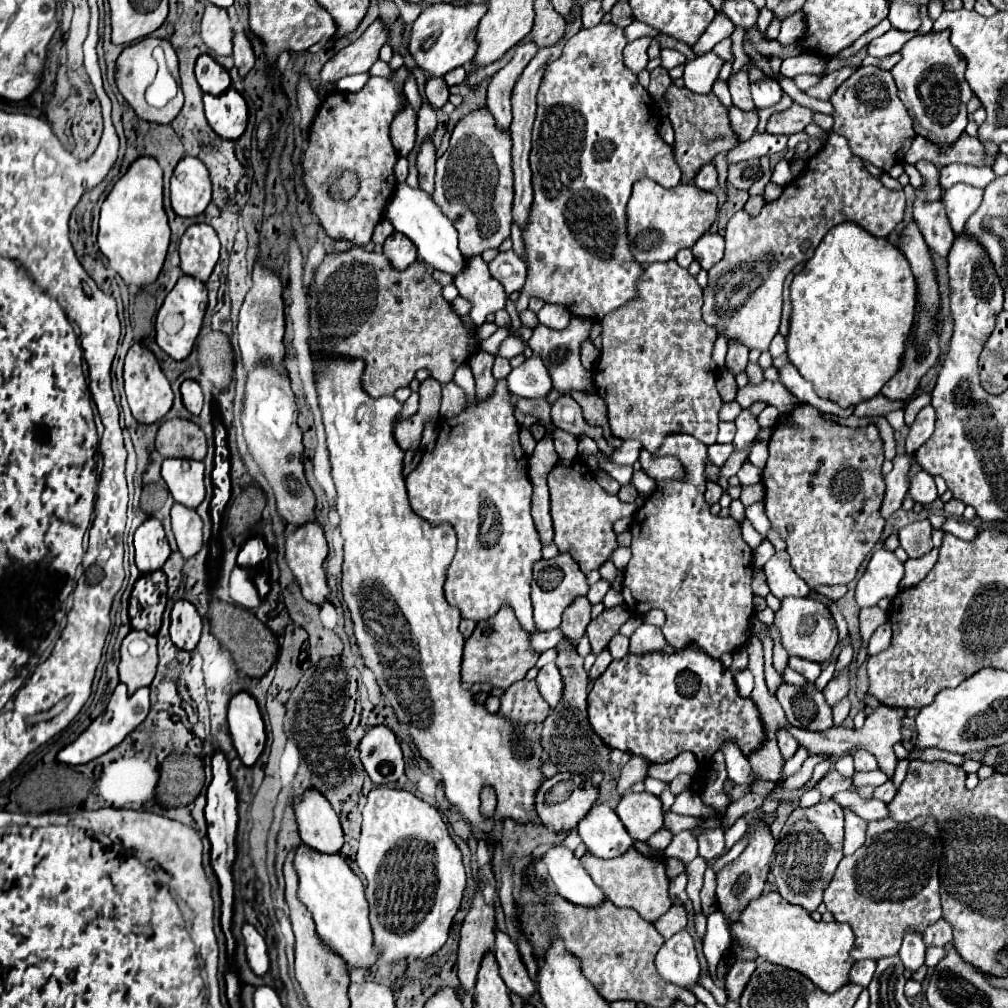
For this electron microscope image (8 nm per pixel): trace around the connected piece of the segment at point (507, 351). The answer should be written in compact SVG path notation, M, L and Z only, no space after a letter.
M507 336L507 338L501 342L497 356L513 358L513 356L517 356L517 354L521 354L521 352L523 352L523 344L521 344L521 340L517 340L515 336Z

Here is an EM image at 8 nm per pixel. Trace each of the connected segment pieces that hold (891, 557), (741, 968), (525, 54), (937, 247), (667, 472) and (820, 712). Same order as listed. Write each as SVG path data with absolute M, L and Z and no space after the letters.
M879 548L873 552L867 570L857 582L855 600L859 608L871 608L881 598L893 598L899 592L899 582L903 578L903 564L893 552Z
M737 960L733 964L733 968L725 976L725 992L727 992L729 1000L733 1000L733 1002L739 1000L749 976L755 970L755 966L757 966L755 962L743 962L743 960Z
M535 42L523 44L521 48L517 48L513 60L491 76L489 88L487 88L487 108L495 116L495 122L499 128L505 128L505 130L509 128L513 86L519 80L519 74L523 72L523 68L531 62L531 58L537 52L539 52L539 46L535 46Z
M919 192L913 204L913 218L919 224L929 248L941 258L947 258L957 236L947 222L947 214L941 202L923 202L923 192Z
M646 449L640 451L642 458L641 467L651 478L655 480L669 480L669 478L683 478L683 466L677 462L677 458L667 456L667 458L651 458L651 454Z
M781 684L775 696L787 714L789 724L813 732L823 732L833 726L831 708L813 684L809 684L807 688Z

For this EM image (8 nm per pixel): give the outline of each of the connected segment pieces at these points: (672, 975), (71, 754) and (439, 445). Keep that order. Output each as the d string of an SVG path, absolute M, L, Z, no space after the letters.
M681 930L673 938L665 940L661 950L657 952L655 966L665 982L673 982L681 988L697 984L701 968L693 946L693 938L687 930Z
M119 684L107 704L107 710L113 712L113 718L109 724L103 724L99 718L75 740L71 742L69 746L65 746L63 750L59 750L57 754L57 762L61 764L69 764L69 766L77 766L77 764L87 764L99 756L103 756L105 752L109 752L111 748L115 748L117 744L123 742L123 738L133 732L147 716L149 712L149 688L139 688L133 696L127 694L127 686L125 684Z
M463 364L457 368L455 376L453 376L453 382L459 384L459 388L467 394L467 406L461 414L457 414L455 418L445 418L439 422L439 434L437 434L437 442L433 446L433 450L427 450L423 452L417 468L407 476L407 494L409 494L409 502L411 502L411 508L427 518L431 524L439 524L439 522L451 522L457 530L457 552L455 552L455 558L447 570L447 580L445 580L445 598L451 606L459 608L461 612L461 618L469 618L469 620L475 620L475 622L481 622L481 620L487 620L491 616L495 616L495 612L499 612L501 606L509 604L521 624L523 630L527 632L535 632L535 622L533 622L533 606L531 606L531 596L529 596L529 584L531 584L531 568L537 560L541 560L541 542L539 542L539 534L535 530L535 524L533 524L533 518L531 518L531 482L529 482L529 474L527 474L527 458L519 446L519 424L515 420L515 406L513 406L513 394L507 390L507 380L505 378L499 378L495 382L495 388L493 388L493 394L479 400L477 394L475 394L475 378L473 378L473 372L471 372L471 366L469 364Z

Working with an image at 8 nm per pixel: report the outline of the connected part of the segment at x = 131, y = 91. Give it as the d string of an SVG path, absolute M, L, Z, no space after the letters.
M143 38L141 42L137 42L137 44L131 44L131 46L125 46L125 50L119 54L119 58L117 58L117 64L115 64L115 82L117 82L117 88L119 88L119 92L121 92L121 96L129 102L129 106L135 110L135 114L139 116L139 118L143 118L143 120L147 120L147 122L157 122L157 124L169 124L177 114L179 114L179 110L181 110L181 106L183 106L183 94L179 92L169 104L165 104L163 108L153 108L153 106L149 106L147 102L145 102L145 90L153 84L153 80L155 80L155 74L157 74L157 62L153 60L153 50L157 48L157 46L163 46L163 50L165 50L165 56L169 56L169 58L173 58L171 62L171 70L173 70L173 74L177 74L177 68L175 68L175 50L173 50L173 46L171 46L171 42L169 40L161 40L161 38Z

